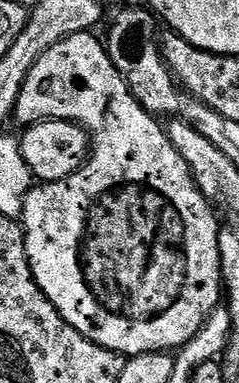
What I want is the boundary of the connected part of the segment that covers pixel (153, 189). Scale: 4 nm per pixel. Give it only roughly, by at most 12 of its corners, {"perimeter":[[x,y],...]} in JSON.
{"perimeter":[[105,43],[54,44],[24,124],[90,135],[33,185],[38,288],[125,356],[221,305],[222,226]]}

